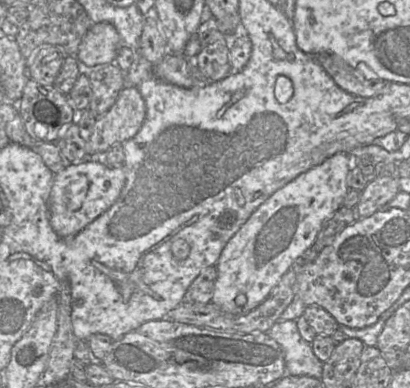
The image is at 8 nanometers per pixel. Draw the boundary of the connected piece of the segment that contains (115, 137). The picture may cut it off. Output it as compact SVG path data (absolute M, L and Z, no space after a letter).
M127 85L113 106L96 119L86 145L87 156L105 153L110 147L133 138L146 117L146 104L139 90Z

